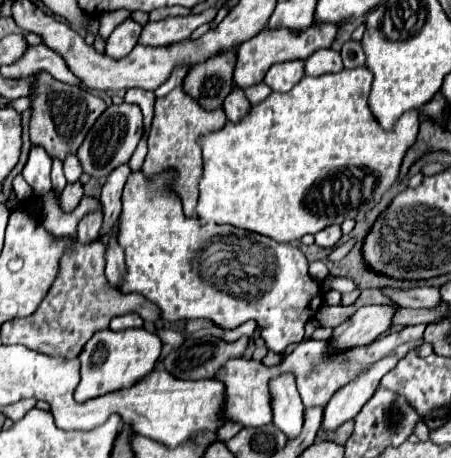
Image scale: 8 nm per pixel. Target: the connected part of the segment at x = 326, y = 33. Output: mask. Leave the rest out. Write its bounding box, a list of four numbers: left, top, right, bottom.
[235,24,339,88]

